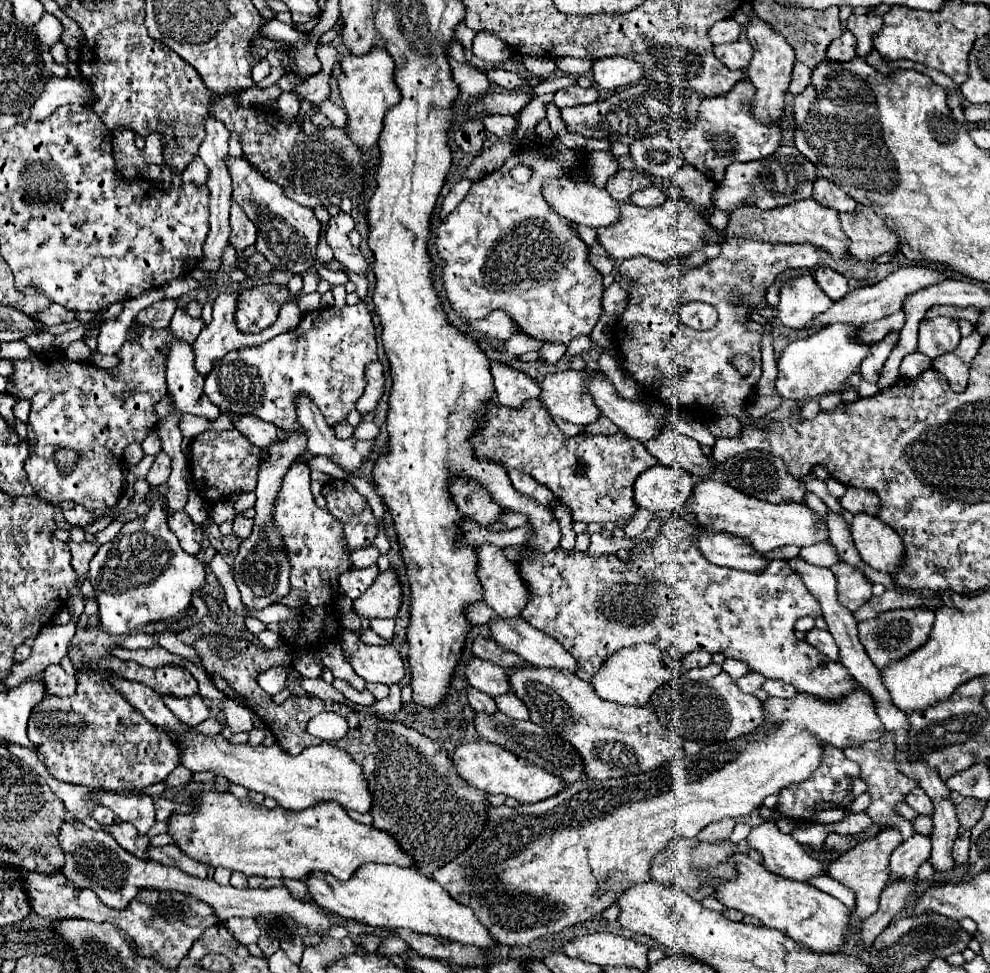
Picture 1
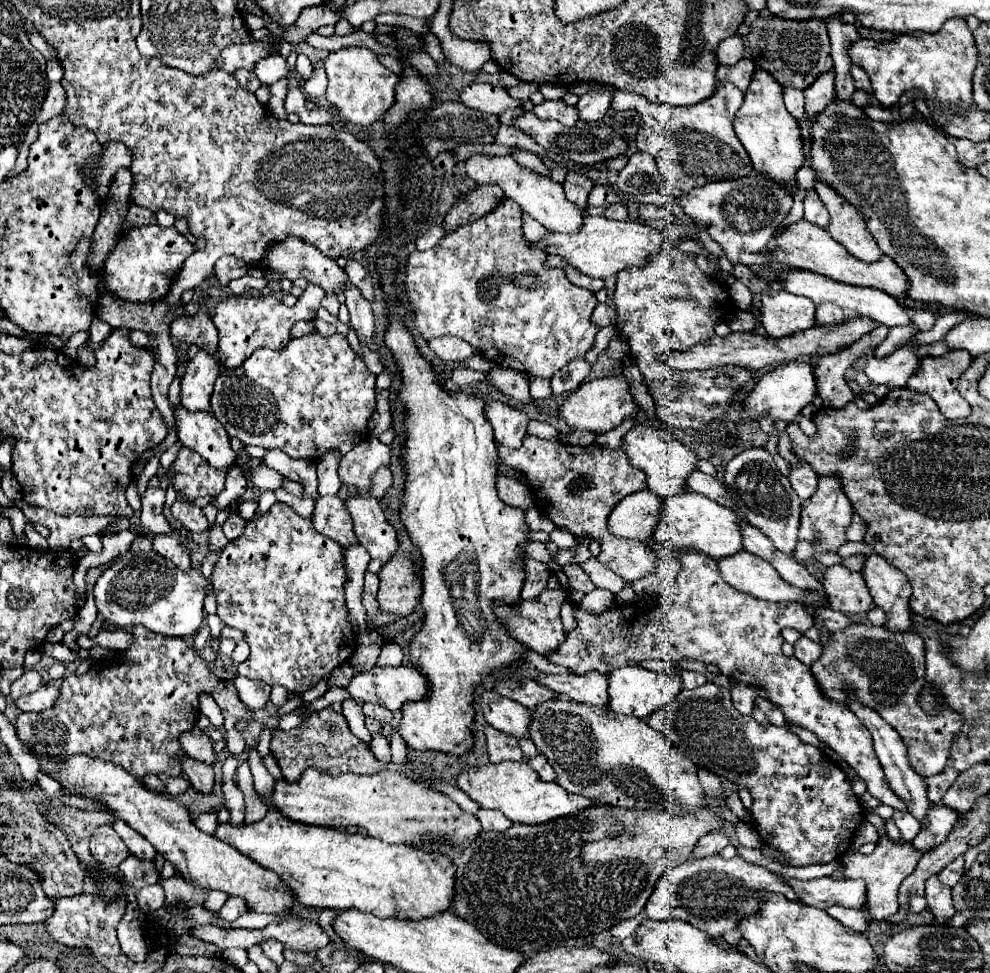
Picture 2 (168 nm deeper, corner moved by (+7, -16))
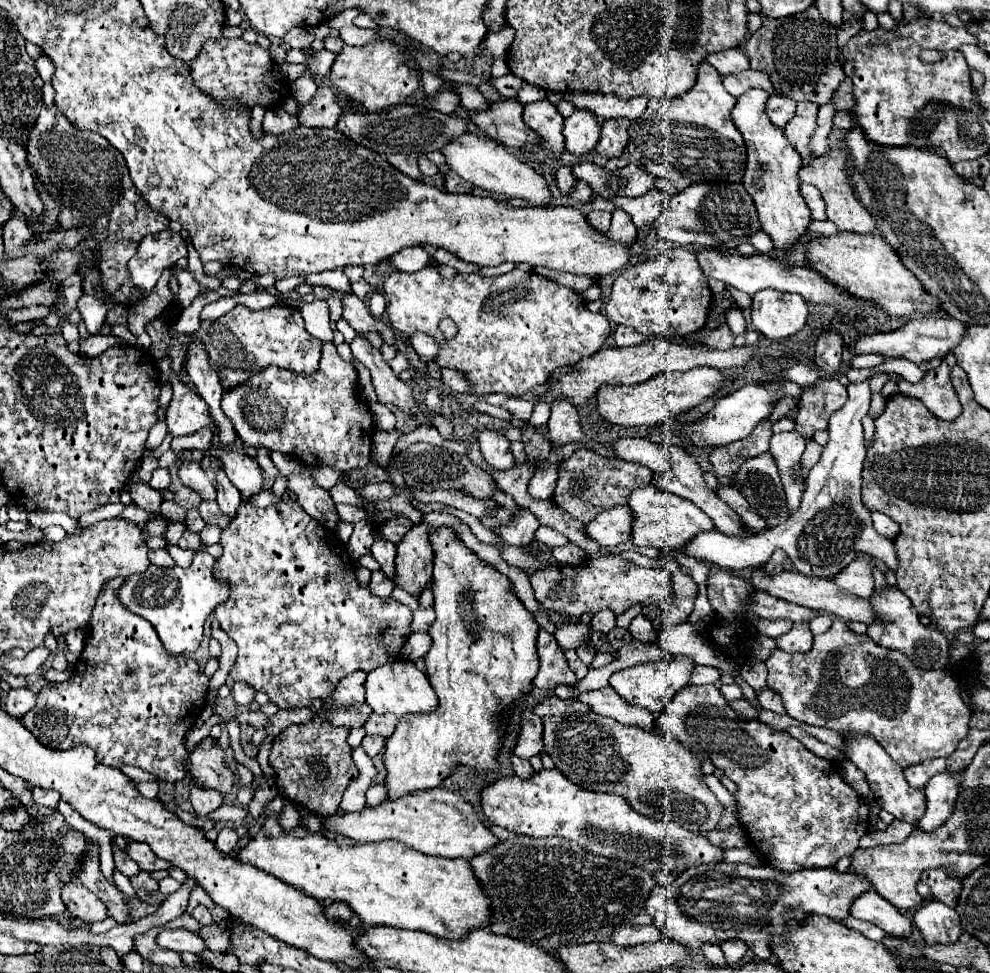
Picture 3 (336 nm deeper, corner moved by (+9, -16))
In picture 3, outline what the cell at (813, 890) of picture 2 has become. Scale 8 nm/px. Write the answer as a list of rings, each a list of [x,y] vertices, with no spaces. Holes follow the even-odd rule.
[[[866,890],[860,896],[856,896],[850,904],[850,914],[860,920],[868,920],[882,928],[886,934],[908,938],[912,932],[912,922],[900,914],[898,908],[894,908],[890,902],[886,902],[878,892]]]

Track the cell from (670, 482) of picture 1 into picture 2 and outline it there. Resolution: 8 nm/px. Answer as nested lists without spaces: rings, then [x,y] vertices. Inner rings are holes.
[[[650,490],[626,496],[608,516],[608,530],[616,538],[630,540],[650,540],[656,520],[660,520],[660,500],[662,496]]]

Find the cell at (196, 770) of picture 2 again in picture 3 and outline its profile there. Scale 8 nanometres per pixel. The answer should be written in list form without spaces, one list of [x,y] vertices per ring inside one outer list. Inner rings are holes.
[[[192,780],[190,782],[190,802],[198,816],[208,816],[222,804],[222,794],[214,792],[214,790],[198,788],[198,784],[194,784],[194,780]]]

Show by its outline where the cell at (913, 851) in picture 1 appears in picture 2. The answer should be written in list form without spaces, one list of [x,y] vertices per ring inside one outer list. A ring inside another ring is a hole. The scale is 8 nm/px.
[[[944,802],[932,804],[922,830],[918,832],[918,836],[912,842],[914,848],[920,852],[930,852],[932,848],[936,848],[938,844],[944,842],[944,836],[948,836],[948,832],[952,830],[952,824],[956,824],[956,820],[958,820],[958,812],[954,808],[946,806]]]

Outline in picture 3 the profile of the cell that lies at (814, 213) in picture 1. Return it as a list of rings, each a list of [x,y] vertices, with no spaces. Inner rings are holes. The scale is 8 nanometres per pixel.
[[[834,234],[828,238],[816,238],[806,244],[808,266],[826,276],[836,286],[848,290],[852,296],[872,300],[882,306],[890,316],[910,316],[912,312],[934,312],[938,300],[928,296],[918,278],[910,274],[898,254],[880,236],[858,236],[858,234]]]

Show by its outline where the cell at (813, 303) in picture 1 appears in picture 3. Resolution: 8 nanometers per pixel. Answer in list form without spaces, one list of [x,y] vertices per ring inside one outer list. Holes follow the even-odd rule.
[[[760,290],[752,296],[752,324],[770,340],[782,340],[800,332],[808,320],[806,300],[798,294]]]

